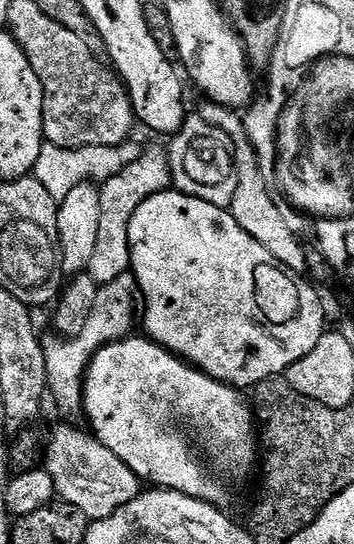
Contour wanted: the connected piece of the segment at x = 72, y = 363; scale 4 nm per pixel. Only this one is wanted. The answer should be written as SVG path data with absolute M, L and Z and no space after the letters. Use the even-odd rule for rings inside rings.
M133 272L120 275L120 279L112 279L112 283L101 286L96 295L96 303L88 315L88 323L84 323L84 331L75 337L63 339L61 336L51 336L51 341L45 342L46 366L48 367L48 390L49 396L54 397L54 401L66 413L79 412L82 409L82 387L86 380L86 369L90 365L95 353L99 353L105 345L110 345L113 341L120 341L123 337L131 336L133 325L136 325L136 309L134 313L134 297L136 301L136 282Z

